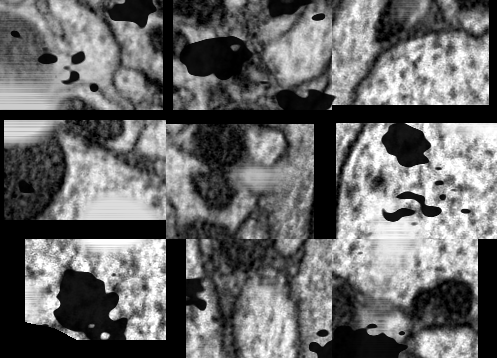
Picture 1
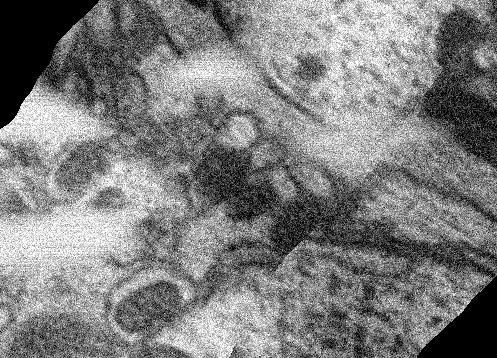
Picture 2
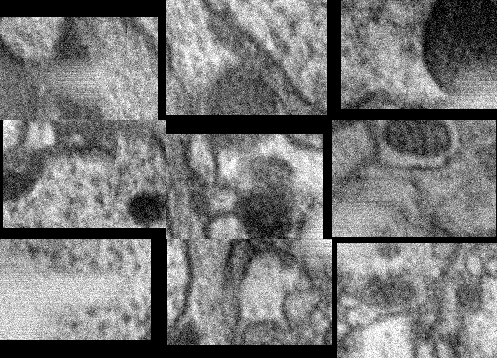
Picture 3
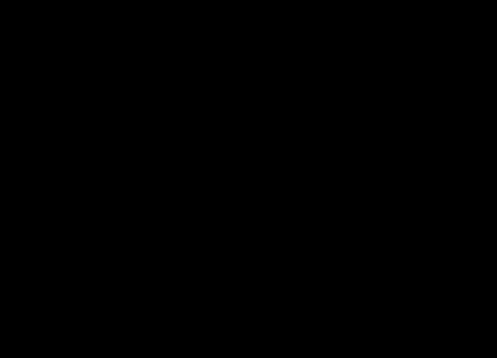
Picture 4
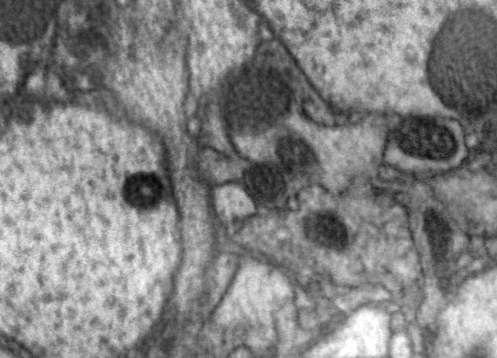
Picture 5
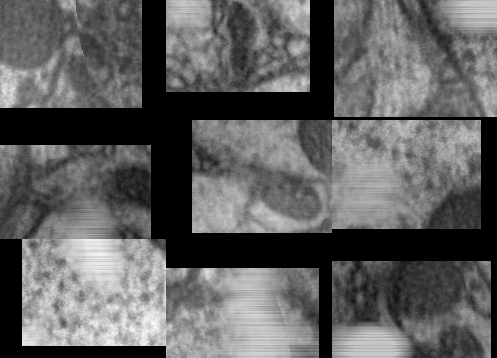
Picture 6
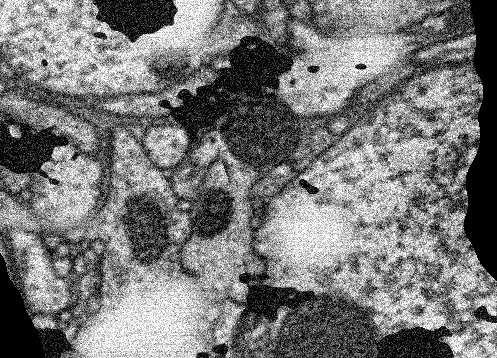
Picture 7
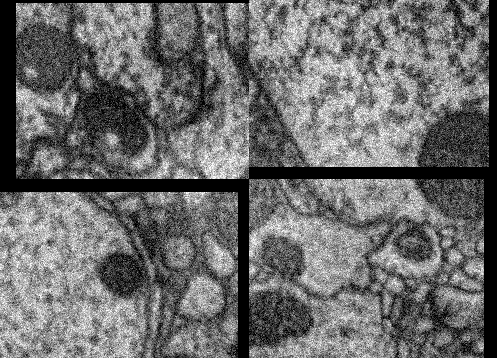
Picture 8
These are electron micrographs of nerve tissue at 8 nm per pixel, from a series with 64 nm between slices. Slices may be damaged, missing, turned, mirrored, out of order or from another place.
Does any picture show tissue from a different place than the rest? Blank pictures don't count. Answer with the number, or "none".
none

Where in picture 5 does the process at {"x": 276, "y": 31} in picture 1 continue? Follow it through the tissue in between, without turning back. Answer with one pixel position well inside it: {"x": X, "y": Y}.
{"x": 292, "y": 339}

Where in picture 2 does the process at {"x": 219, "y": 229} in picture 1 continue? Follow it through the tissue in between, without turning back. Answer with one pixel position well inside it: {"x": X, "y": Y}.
{"x": 275, "y": 211}

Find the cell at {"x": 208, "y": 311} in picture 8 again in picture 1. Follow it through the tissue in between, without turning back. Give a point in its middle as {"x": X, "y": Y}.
{"x": 264, "y": 143}

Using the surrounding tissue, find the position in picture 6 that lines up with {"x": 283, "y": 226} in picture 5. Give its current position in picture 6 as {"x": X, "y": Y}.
{"x": 96, "y": 174}

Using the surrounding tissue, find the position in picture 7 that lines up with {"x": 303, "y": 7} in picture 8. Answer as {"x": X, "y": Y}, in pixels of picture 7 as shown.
{"x": 437, "y": 150}

